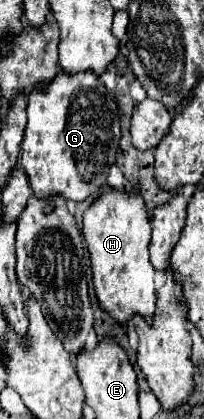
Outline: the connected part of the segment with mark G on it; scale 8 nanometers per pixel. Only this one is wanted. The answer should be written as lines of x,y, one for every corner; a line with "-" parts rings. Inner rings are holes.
59,71
59,75
47,85
45,91
33,91
27,103
27,127
25,139
21,143
21,169
29,179
33,195
47,203
45,213
53,211
53,197
63,197
67,201
79,203
87,197
99,195
107,185
107,169
115,163
119,139
119,109
95,73
87,71
79,75
67,75

